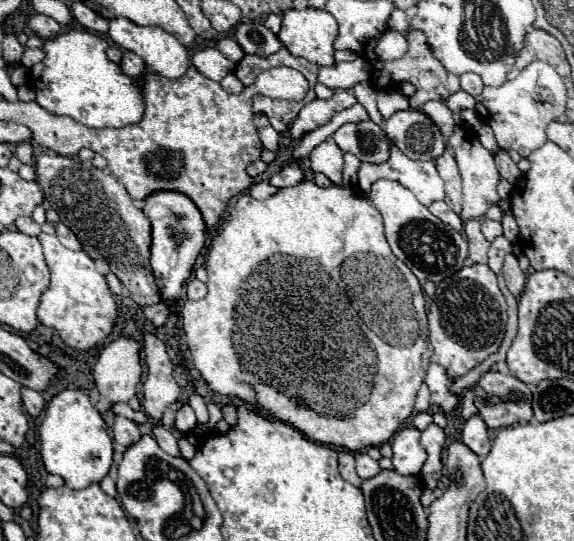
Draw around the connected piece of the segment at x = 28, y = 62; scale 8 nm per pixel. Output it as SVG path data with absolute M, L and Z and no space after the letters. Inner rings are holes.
M26 47L20 63L30 69L30 67L34 67L36 63L40 63L42 59L44 59L44 51L42 51L42 49L28 49L28 47Z

